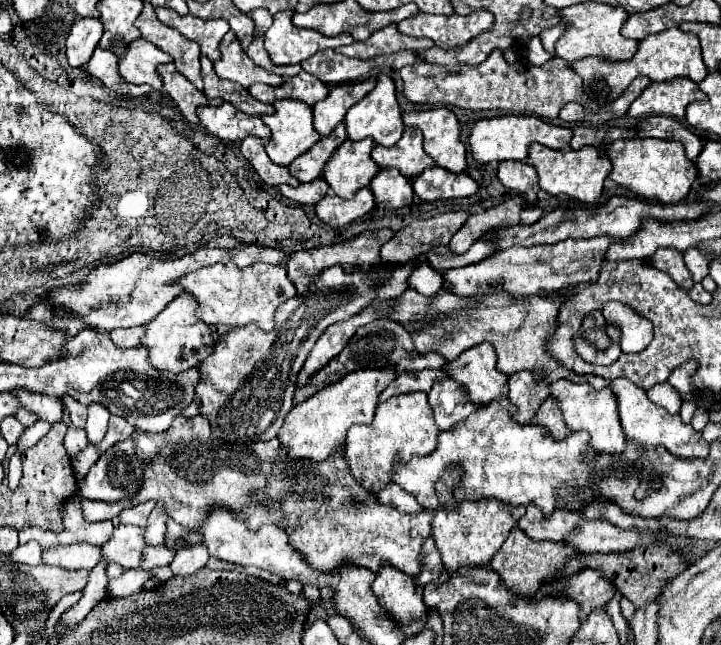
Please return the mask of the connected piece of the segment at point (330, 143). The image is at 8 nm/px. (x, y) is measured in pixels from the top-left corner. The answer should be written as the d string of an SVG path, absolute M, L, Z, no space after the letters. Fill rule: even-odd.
M340 123L330 137L322 137L318 145L314 145L306 155L300 155L294 163L290 163L290 173L300 181L314 181L324 177L324 165L330 161L332 153L348 139L346 125Z

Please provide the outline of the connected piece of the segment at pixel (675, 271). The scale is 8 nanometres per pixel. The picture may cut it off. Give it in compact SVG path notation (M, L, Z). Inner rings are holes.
M658 249L648 263L658 267L660 271L666 271L672 277L672 281L686 291L694 285L690 273L682 261L682 253L678 249Z

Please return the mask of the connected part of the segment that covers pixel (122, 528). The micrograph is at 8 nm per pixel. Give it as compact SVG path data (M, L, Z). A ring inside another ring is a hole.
M118 525L112 533L112 537L104 543L102 555L110 563L118 563L124 569L138 569L144 559L146 549L144 529L134 525Z

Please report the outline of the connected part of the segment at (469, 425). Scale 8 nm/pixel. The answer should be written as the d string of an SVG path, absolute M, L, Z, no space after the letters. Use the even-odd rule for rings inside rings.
M494 399L476 409L468 419L456 423L456 427L442 431L438 447L430 455L414 455L414 459L406 463L396 459L392 481L412 493L416 501L430 511L442 505L434 487L448 469L460 473L460 483L452 491L456 501L498 499L510 505L534 503L544 511L544 515L562 507L578 511L582 505L574 495L574 487L584 487L588 483L588 463L584 453L588 459L596 455L588 445L586 431L554 441L546 431L542 431L542 427L516 423L508 413L506 399Z

